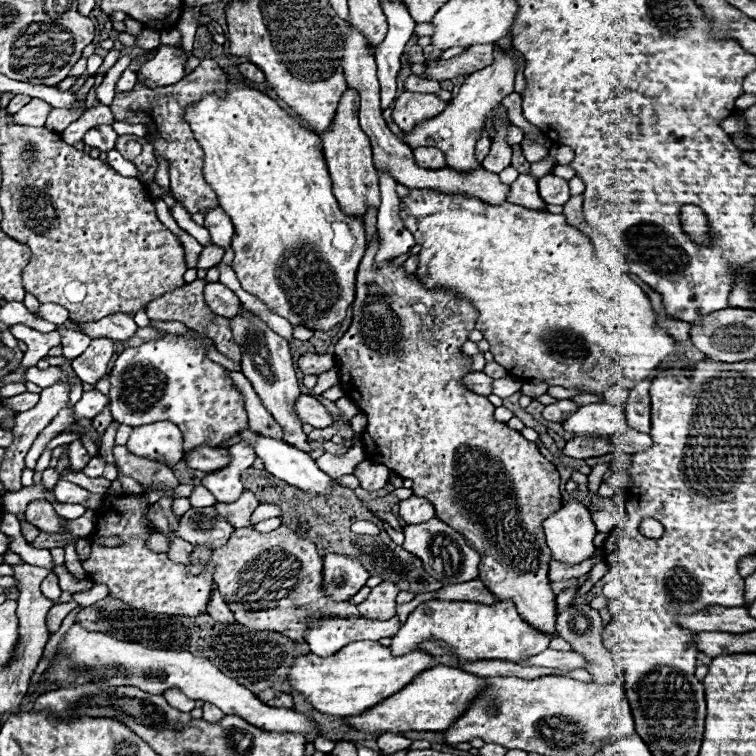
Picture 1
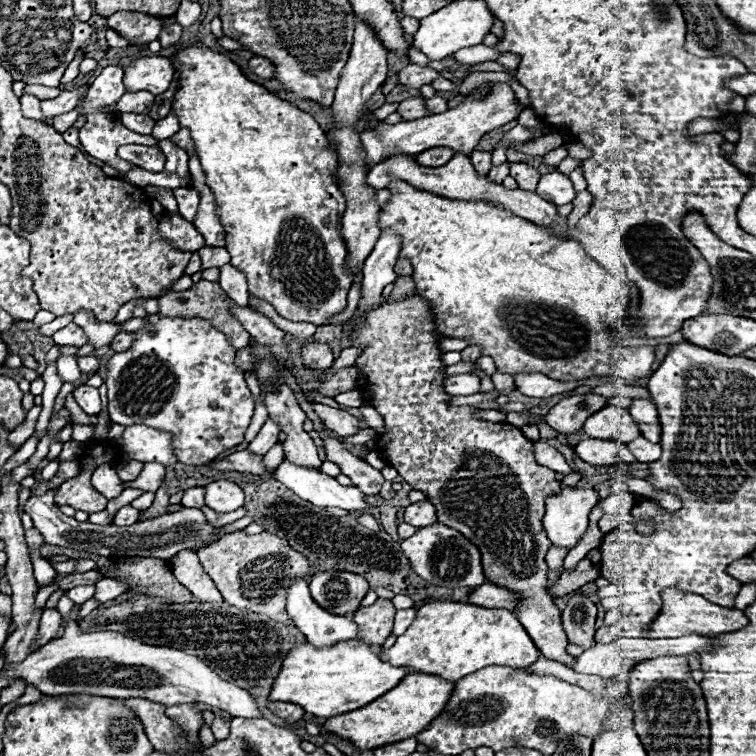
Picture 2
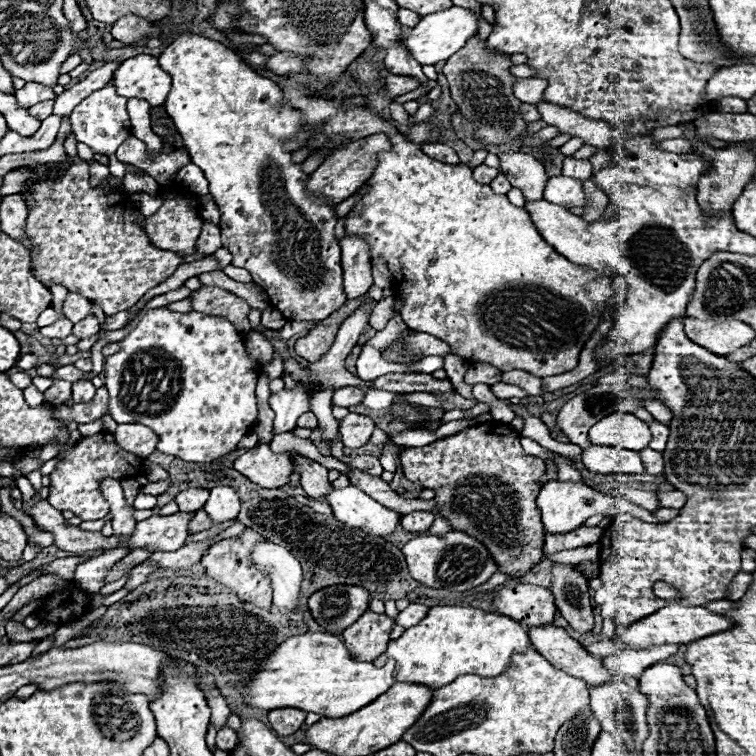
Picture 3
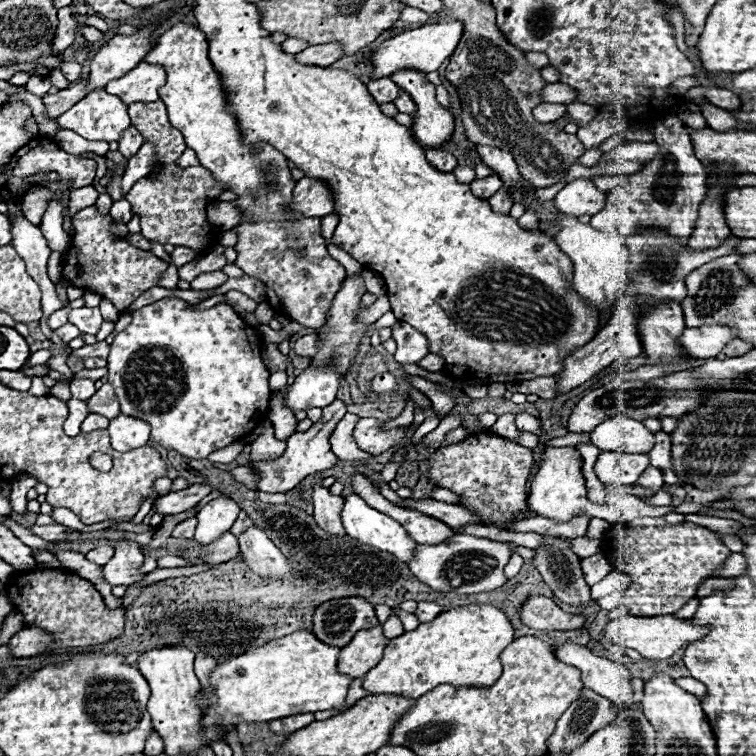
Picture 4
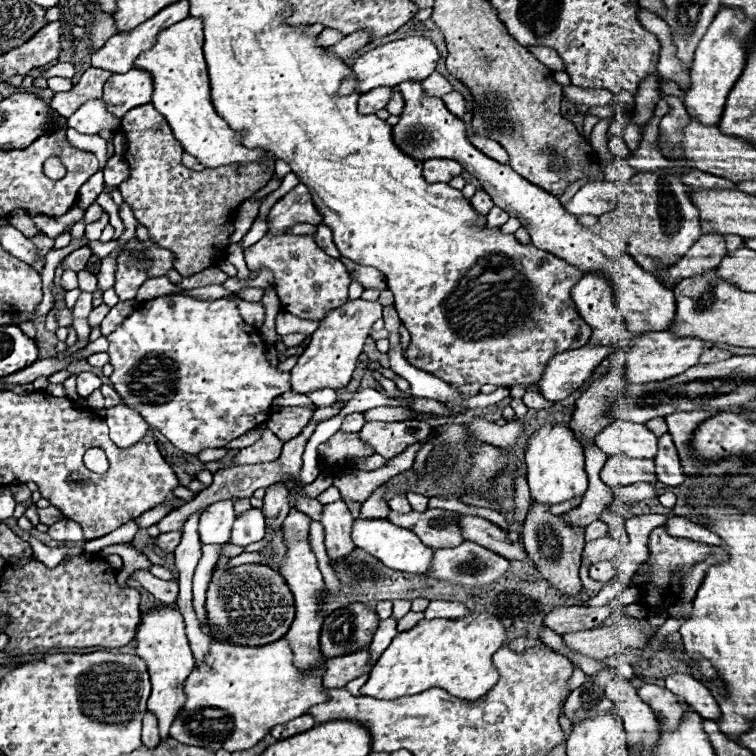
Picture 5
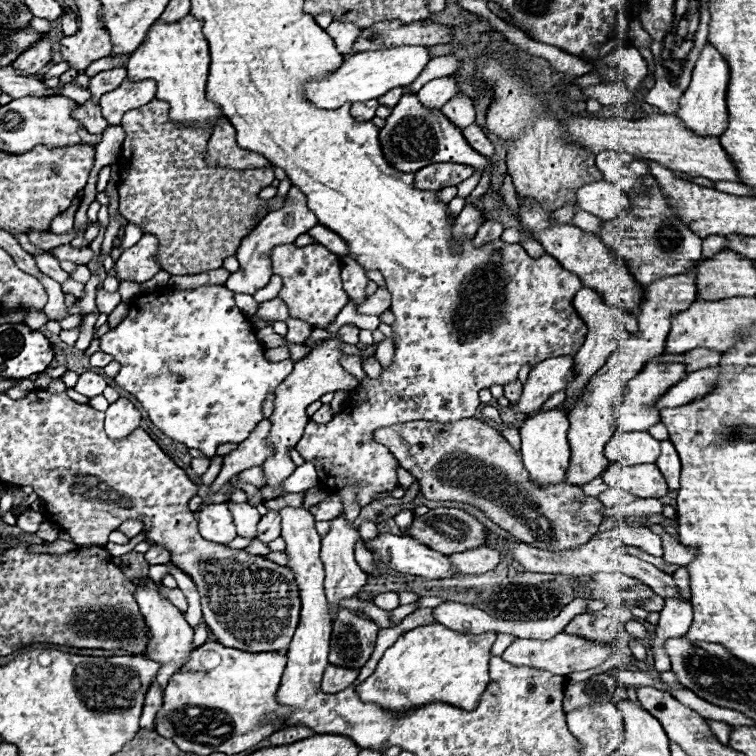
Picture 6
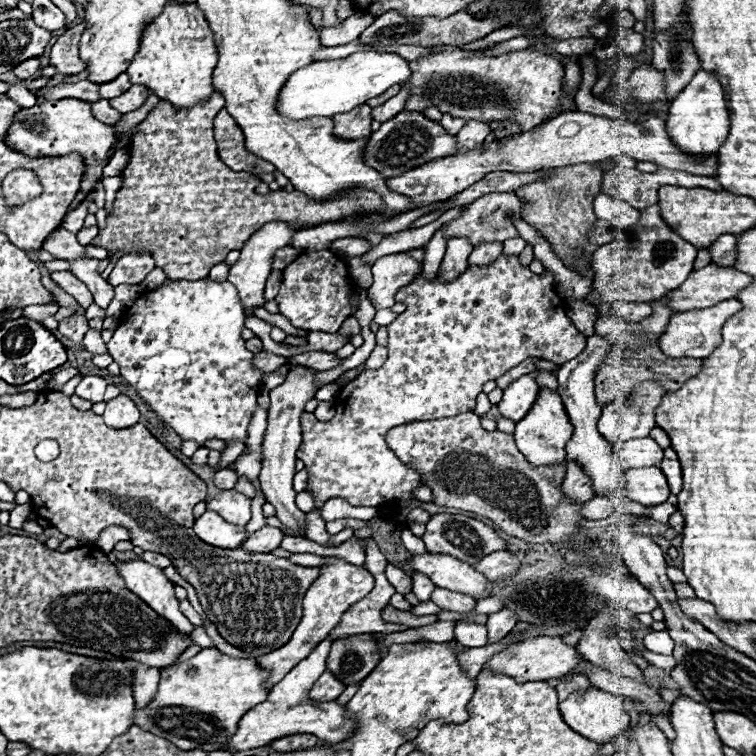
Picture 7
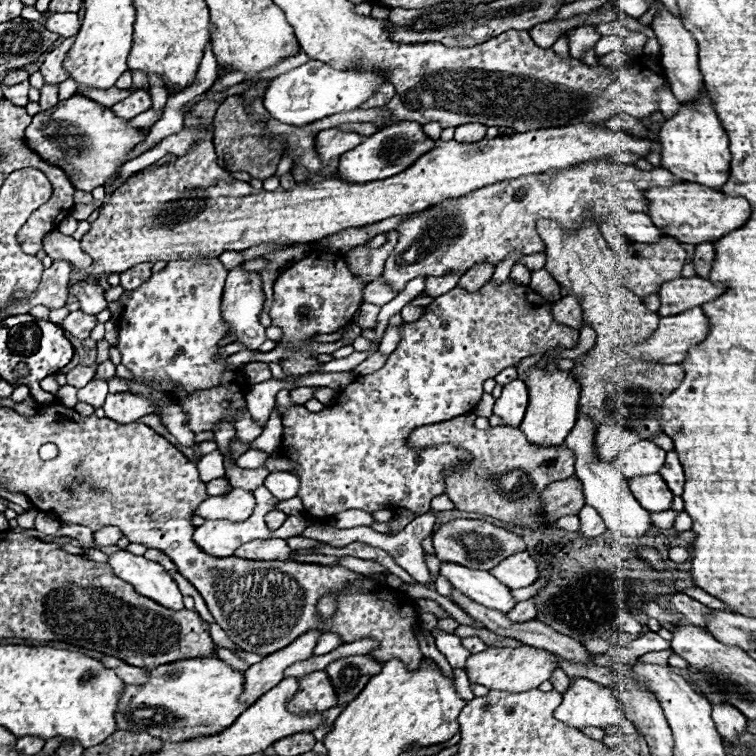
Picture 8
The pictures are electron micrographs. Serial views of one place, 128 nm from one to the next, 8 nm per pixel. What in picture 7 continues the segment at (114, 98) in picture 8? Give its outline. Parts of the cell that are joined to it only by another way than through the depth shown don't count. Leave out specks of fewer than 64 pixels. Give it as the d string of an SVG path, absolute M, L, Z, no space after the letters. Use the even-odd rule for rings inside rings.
M80 80L80 82L72 82L72 84L56 84L50 88L38 88L34 92L36 98L44 98L44 100L62 100L62 98L78 98L78 100L86 100L86 102L94 102L100 100L98 94L98 84L90 82L90 80Z

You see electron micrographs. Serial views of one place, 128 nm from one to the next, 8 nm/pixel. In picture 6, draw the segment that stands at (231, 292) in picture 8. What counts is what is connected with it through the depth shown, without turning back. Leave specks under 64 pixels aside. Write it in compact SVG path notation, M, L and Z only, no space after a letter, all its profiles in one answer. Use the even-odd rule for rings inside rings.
M292 186L292 190L286 196L286 204L274 212L268 212L260 224L242 240L236 258L240 262L240 270L230 274L230 278L226 280L226 288L230 288L232 292L242 292L242 294L254 294L258 288L262 288L262 284L268 284L270 276L272 276L272 268L270 268L270 260L268 260L268 252L274 246L282 246L282 244L292 244L300 234L308 232L312 226L318 224L314 212L308 210L306 206L306 194L302 194L300 188Z

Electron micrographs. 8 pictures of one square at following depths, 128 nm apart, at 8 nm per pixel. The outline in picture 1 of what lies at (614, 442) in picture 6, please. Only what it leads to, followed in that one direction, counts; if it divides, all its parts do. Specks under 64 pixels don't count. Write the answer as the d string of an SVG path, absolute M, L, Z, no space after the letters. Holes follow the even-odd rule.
M586 404L580 406L570 418L562 422L566 432L590 434L590 436L614 436L628 428L624 408L610 404Z

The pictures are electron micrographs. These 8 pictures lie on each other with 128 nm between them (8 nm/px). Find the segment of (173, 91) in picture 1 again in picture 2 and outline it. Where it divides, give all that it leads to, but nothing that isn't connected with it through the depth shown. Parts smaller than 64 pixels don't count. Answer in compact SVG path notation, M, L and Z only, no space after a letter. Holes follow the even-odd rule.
M180 128L180 130L178 130L174 136L170 136L170 140L172 140L176 146L180 146L180 148L186 148L188 156L196 156L194 142L192 142L192 138L190 138L190 132L188 132L186 128Z

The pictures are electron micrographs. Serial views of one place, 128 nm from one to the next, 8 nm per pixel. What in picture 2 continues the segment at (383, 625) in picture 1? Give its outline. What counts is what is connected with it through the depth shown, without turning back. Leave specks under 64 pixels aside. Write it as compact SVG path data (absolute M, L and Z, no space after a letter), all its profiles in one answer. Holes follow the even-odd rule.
M296 580L288 586L288 592L286 592L286 610L290 614L290 618L294 620L294 626L308 638L310 644L314 644L316 648L324 648L324 646L330 646L330 644L338 644L338 640L354 640L358 638L358 626L352 622L352 616L338 616L338 614L332 614L324 608L320 608L312 596L310 596L310 590L308 590L308 584L306 580ZM414 608L398 610L396 612L396 620L394 620L394 628L392 628L392 636L402 636L402 632L406 632L406 628L414 620L414 616L416 616L416 610Z

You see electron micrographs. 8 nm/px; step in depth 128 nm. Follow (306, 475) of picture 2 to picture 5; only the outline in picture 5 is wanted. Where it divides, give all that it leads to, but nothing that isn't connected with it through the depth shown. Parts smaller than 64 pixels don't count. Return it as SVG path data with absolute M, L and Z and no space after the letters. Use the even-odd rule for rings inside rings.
M356 518L352 524L352 542L394 570L402 570L410 574L424 574L430 568L432 548L424 546L414 532L396 526L388 522L386 518Z

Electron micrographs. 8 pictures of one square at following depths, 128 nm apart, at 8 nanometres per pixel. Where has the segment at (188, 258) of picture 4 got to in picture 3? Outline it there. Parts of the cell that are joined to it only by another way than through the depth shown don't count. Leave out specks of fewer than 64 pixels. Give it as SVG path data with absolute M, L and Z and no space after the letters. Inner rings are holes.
M202 220L202 232L196 242L196 252L200 254L212 254L222 246L220 240L220 228L208 220Z

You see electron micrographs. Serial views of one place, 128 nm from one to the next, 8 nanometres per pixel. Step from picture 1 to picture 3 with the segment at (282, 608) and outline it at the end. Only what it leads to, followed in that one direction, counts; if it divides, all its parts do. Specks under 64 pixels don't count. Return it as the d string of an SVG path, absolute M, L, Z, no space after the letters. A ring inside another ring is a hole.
M246 530L244 534L240 534L236 538L222 540L222 544L210 546L204 552L200 564L206 568L206 574L210 578L214 578L222 586L230 588L242 602L252 602L254 606L270 608L272 606L272 584L270 584L270 578L264 572L260 572L258 566L252 562L252 550L254 550L254 546L260 540L266 540L266 538L256 534L254 530Z

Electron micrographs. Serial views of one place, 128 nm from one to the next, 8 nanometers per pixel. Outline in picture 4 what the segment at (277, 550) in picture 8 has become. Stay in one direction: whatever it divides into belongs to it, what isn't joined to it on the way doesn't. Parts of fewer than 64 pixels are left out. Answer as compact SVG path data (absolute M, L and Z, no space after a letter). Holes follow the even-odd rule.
M334 400L334 404L326 406L324 408L324 414L322 414L322 422L312 426L310 430L306 432L296 432L294 436L288 438L288 446L286 446L286 452L278 458L268 458L268 460L252 460L250 466L256 470L258 474L258 490L260 492L288 492L292 490L296 484L300 484L302 478L306 478L308 474L314 474L314 472L322 472L322 470L328 470L332 466L336 466L338 458L330 452L330 434L334 430L334 426L338 424L338 420L346 414L346 404L342 400Z

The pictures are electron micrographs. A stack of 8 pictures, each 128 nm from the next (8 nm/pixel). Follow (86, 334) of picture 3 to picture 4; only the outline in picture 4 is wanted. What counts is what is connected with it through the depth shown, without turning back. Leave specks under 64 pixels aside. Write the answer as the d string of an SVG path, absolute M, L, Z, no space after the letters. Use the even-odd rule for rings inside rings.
M77 308L72 309L70 314L70 322L80 328L80 332L84 334L96 334L100 324L102 324L102 316L98 308Z

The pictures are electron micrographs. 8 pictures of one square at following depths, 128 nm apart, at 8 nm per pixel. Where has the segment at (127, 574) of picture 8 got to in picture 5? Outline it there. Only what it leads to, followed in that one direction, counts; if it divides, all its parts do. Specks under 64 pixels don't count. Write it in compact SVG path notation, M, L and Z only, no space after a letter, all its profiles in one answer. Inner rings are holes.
M160 608L160 610L144 610L142 624L138 628L138 648L136 654L140 660L146 662L150 682L152 682L152 694L148 700L148 710L158 720L158 730L162 742L170 738L170 726L174 718L178 716L180 708L184 706L184 682L194 670L194 658L190 652L190 644L184 632L184 618L178 610L172 608Z

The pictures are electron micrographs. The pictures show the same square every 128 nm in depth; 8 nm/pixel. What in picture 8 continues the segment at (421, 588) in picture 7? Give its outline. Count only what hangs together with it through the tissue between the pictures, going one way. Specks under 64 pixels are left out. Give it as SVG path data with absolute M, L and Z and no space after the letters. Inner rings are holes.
M422 514L421 516L415 517L402 532L398 532L396 536L388 536L388 534L380 534L376 530L372 530L370 526L356 526L356 528L346 528L346 530L340 530L336 526L308 526L304 528L302 534L298 536L304 536L304 538L314 538L314 540L320 540L324 544L330 544L330 546L346 546L350 542L364 542L364 544L370 544L370 546L376 546L376 548L382 548L386 550L398 566L402 566L416 582L420 584L428 584L430 582L430 570L424 562L424 550L420 546L420 542L426 538L426 536L432 536L434 532L434 526L436 526L436 518L434 514Z

